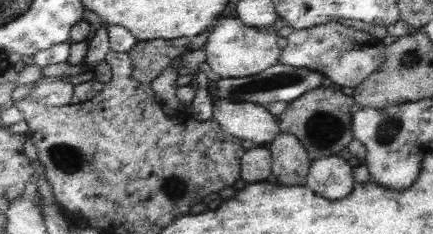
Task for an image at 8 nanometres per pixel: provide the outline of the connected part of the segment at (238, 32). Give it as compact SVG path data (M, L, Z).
M238 17L218 20L203 49L208 57L206 63L212 67L212 72L221 78L242 78L258 74L280 63L282 50L278 48L278 38L274 26L263 30L244 25Z

